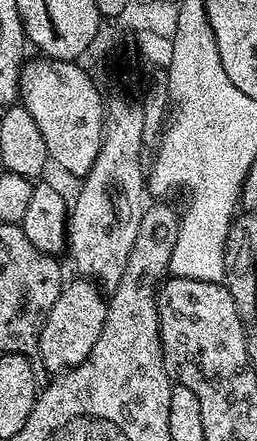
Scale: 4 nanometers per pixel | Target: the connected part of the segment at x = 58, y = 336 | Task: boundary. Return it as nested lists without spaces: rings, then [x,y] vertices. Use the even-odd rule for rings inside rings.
[[[76,277],[73,283],[65,282],[58,293],[58,301],[54,301],[54,309],[50,309],[42,325],[38,359],[44,362],[45,369],[59,373],[84,363],[98,337],[102,337],[107,312],[105,292],[91,278]]]

